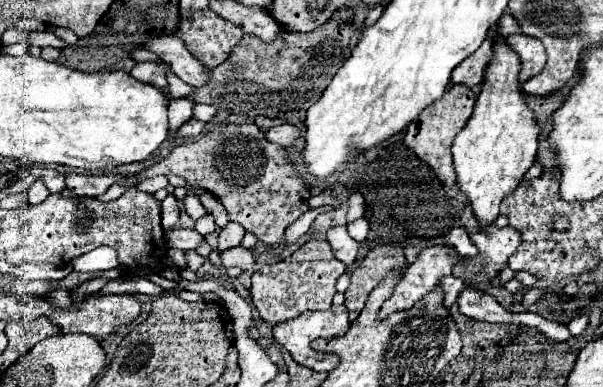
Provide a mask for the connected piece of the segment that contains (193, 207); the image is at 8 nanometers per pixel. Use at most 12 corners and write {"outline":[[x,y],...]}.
{"outline":[[186,186],[188,196],[184,200],[188,216],[194,220],[208,214],[196,198],[194,186]]}

